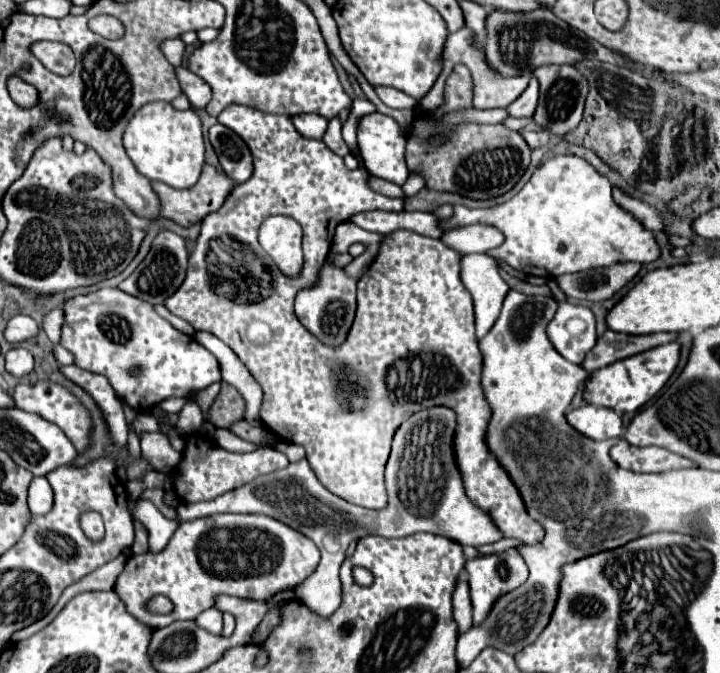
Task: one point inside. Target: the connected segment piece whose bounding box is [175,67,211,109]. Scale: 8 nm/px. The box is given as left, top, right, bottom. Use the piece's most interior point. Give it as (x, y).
(199, 93)

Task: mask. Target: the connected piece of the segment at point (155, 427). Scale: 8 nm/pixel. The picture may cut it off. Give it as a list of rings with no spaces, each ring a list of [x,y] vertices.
[[[137,415],[137,419],[135,419],[135,431],[137,431],[137,435],[141,433],[141,431],[159,431],[159,419],[157,419],[157,415]]]

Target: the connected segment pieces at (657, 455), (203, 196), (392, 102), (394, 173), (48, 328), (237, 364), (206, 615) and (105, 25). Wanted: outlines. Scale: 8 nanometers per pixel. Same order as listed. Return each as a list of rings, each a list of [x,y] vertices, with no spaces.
[[[619,439],[619,443],[611,447],[611,459],[623,469],[641,471],[641,473],[659,473],[671,469],[697,467],[691,459],[671,453],[663,447],[635,447],[629,445],[625,439]]]
[[[209,163],[203,165],[201,177],[199,177],[197,185],[191,187],[191,189],[171,189],[171,187],[167,187],[165,183],[155,181],[155,183],[153,183],[153,191],[159,195],[159,201],[161,201],[161,213],[159,213],[159,217],[161,217],[161,219],[171,219],[171,221],[179,223],[181,227],[191,227],[193,223],[201,223],[203,217],[207,217],[209,213],[219,211],[219,207],[221,207],[221,205],[225,203],[225,199],[231,195],[231,191],[233,191],[235,185],[237,185],[235,181],[227,179],[225,173],[217,171],[217,169],[215,169],[213,165],[209,165]]]
[[[375,87],[379,99],[391,107],[391,109],[413,109],[417,106],[417,101],[412,97],[399,91],[399,89],[393,89],[393,87]]]
[[[371,113],[363,117],[359,123],[357,139],[359,139],[365,167],[373,177],[391,181],[395,185],[403,185],[407,181],[409,169],[405,165],[405,135],[393,117],[381,115],[381,113]]]
[[[51,309],[45,317],[43,317],[43,331],[47,333],[47,337],[53,343],[59,343],[61,337],[61,325],[63,325],[63,311],[61,309]]]
[[[198,331],[194,336],[198,343],[201,343],[205,349],[209,349],[219,365],[221,365],[221,375],[223,381],[229,383],[231,387],[235,387],[241,397],[245,399],[245,415],[243,419],[255,427],[263,427],[261,417],[259,417],[259,407],[263,401],[263,393],[259,383],[253,379],[253,375],[247,371],[247,367],[237,359],[237,355],[223,343],[219,341],[215,335],[205,331]]]
[[[207,609],[203,611],[197,619],[197,625],[201,625],[203,629],[215,633],[215,635],[221,635],[221,629],[223,629],[223,619],[221,619],[221,611],[219,609]]]
[[[99,15],[99,17],[93,17],[89,21],[89,27],[101,35],[101,37],[107,37],[107,39],[121,39],[123,37],[123,25],[113,19],[113,17],[107,17],[107,15]]]

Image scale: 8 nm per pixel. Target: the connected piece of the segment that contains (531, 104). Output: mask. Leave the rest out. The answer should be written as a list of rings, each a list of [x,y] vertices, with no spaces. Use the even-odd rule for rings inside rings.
[[[531,75],[529,87],[523,91],[523,95],[519,99],[515,99],[507,109],[513,117],[531,117],[535,113],[537,107],[537,99],[539,99],[539,83],[537,79]]]

